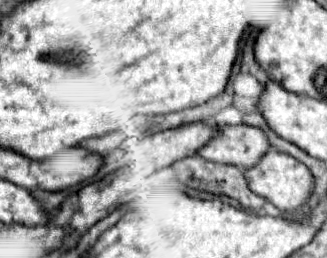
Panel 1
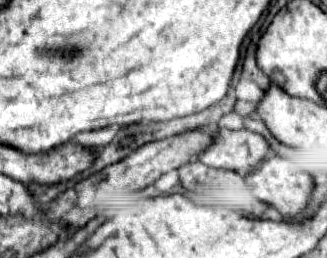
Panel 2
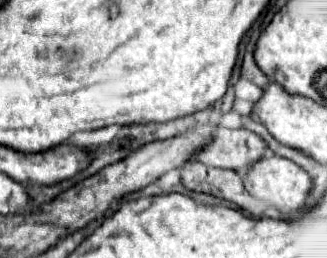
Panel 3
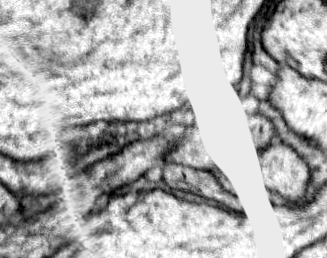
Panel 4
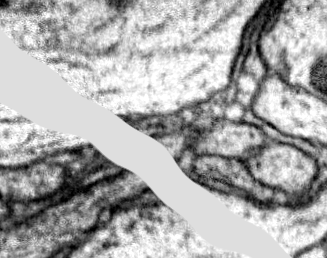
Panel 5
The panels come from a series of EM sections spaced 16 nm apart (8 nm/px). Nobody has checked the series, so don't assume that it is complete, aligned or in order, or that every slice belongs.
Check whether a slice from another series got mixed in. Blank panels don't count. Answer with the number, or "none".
none

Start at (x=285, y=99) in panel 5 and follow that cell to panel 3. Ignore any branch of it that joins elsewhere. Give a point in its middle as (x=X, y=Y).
(x=326, y=135)

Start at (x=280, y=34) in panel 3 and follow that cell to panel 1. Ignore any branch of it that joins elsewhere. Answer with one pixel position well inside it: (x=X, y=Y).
(x=308, y=50)

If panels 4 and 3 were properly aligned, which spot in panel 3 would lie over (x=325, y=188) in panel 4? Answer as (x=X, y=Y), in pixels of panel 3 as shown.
(x=322, y=197)

